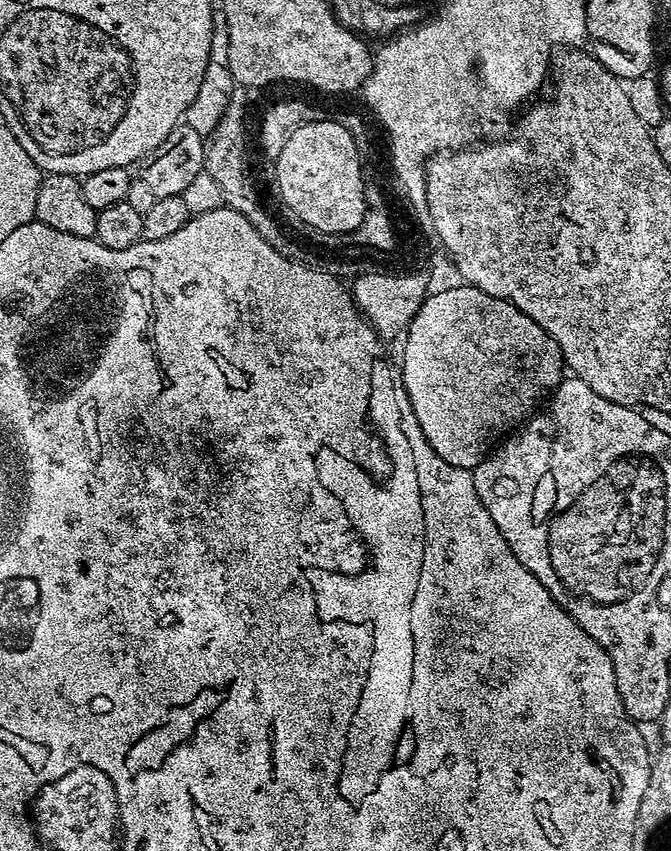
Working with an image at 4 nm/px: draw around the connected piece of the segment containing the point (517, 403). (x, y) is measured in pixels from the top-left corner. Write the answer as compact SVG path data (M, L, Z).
M459 287L425 295L418 314L414 314L408 323L402 336L402 387L414 410L414 418L418 426L422 426L422 434L426 442L430 442L434 454L450 462L450 466L471 470L484 461L497 441L507 437L537 411L536 403L540 399L543 401L556 391L560 381L565 379L566 369L558 342L554 342L554 338L550 338L534 318L526 318L518 306L502 298L494 298L477 288Z

